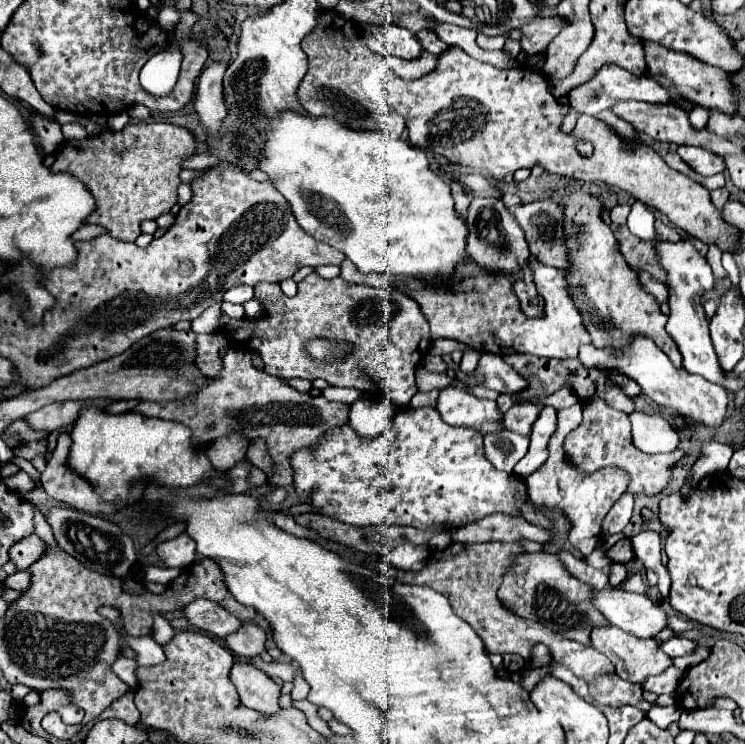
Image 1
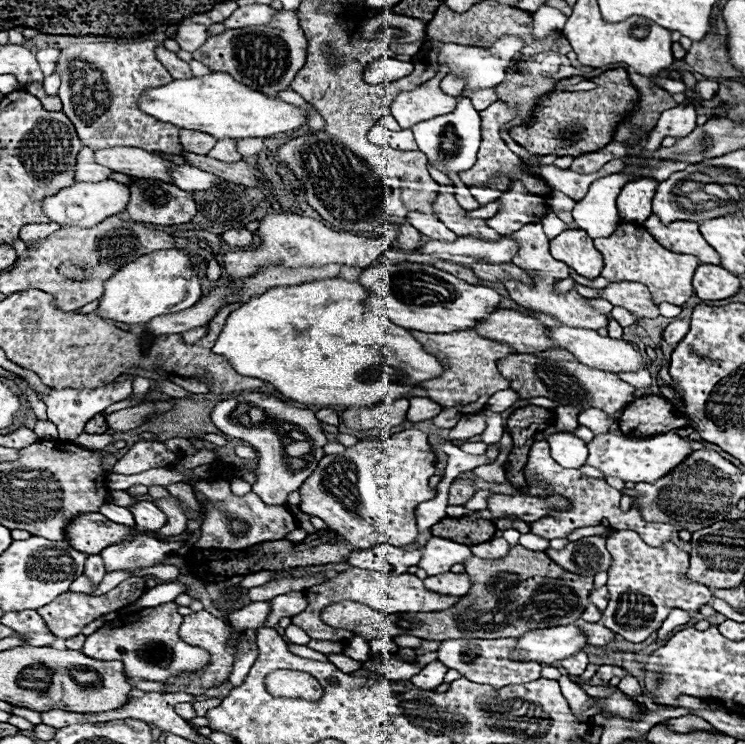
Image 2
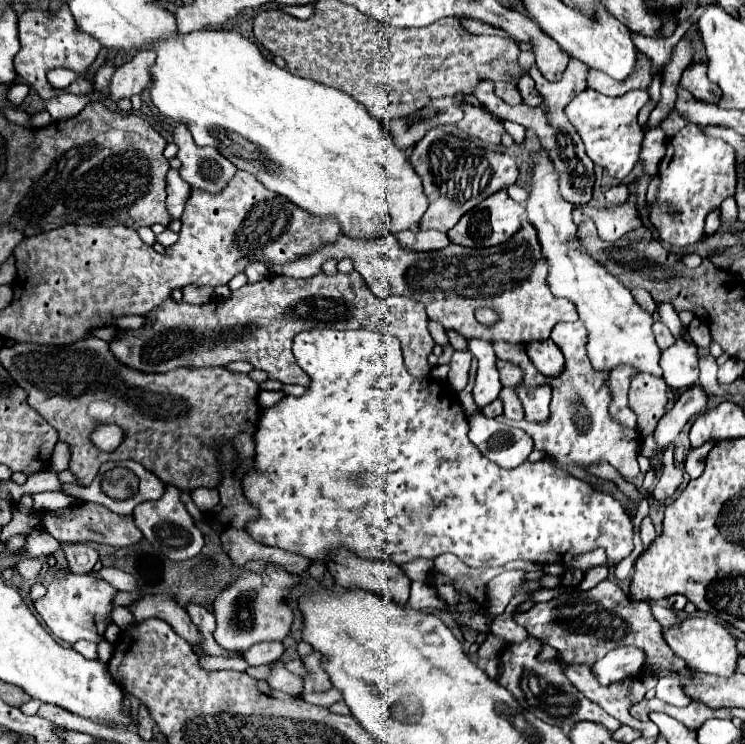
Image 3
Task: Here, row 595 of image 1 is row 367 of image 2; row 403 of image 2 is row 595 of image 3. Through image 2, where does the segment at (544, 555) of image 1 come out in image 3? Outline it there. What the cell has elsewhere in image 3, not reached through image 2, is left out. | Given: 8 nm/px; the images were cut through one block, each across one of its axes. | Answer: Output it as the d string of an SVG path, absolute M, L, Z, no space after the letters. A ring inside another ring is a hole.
M604 580L592 590L574 592L574 596L560 594L548 602L534 604L530 610L514 610L514 622L524 626L530 636L558 650L564 662L594 666L598 658L616 646L636 646L646 652L646 664L658 668L680 670L686 674L686 666L662 638L662 626L652 618L646 600L632 600L614 580Z

